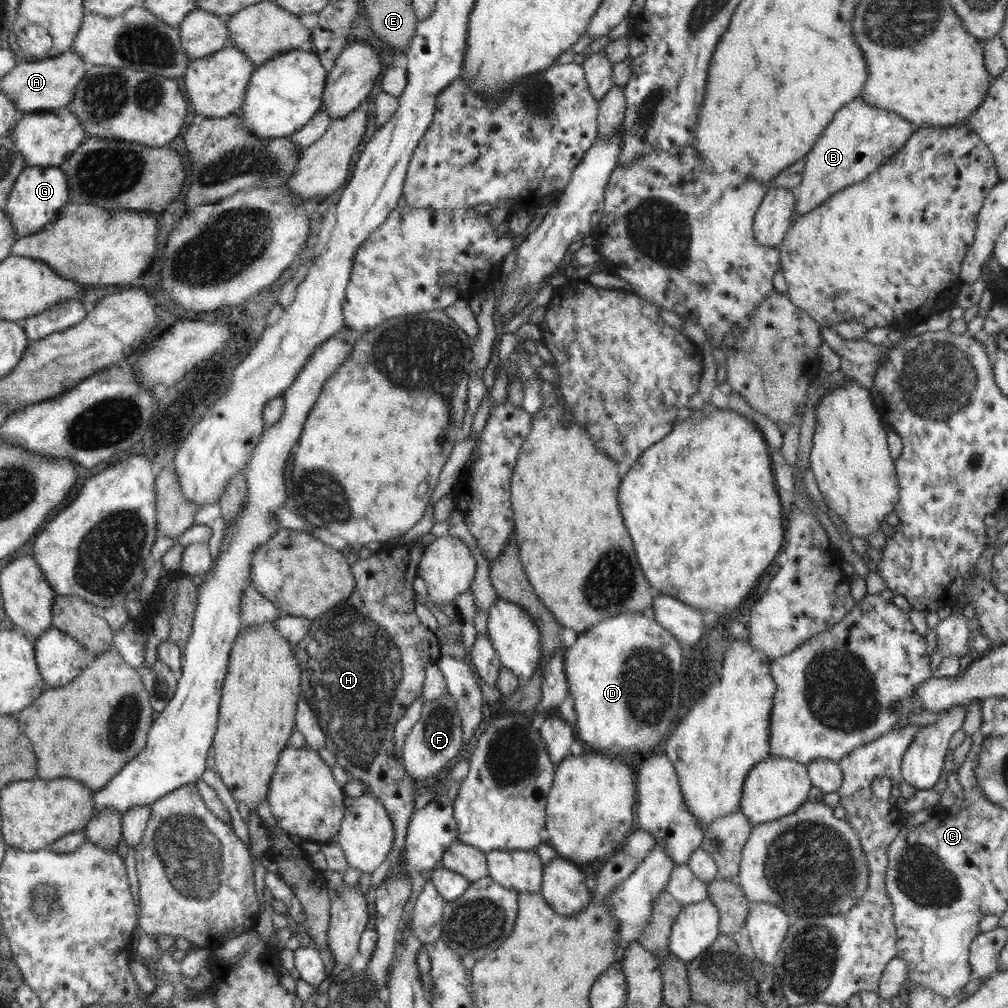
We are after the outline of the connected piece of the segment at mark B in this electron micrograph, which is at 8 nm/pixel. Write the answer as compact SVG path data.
M864 97L848 102L836 112L805 156L802 182L795 189L796 213L803 215L810 212L836 191L864 180L898 152L915 130L916 126L898 113L870 105Z

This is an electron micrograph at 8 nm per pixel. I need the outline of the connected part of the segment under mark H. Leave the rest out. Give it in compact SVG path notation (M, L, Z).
M429 532L418 536L411 543L385 546L372 552L370 558L360 557L356 560L350 568L355 579L352 594L336 607L326 611L324 615L312 619L308 634L294 646L294 655L300 663L300 687L302 687L300 699L310 703L320 718L318 722L326 733L326 748L336 757L336 765L346 769L349 776L369 785L369 794L376 796L394 823L395 840L388 855L390 867L371 895L376 910L377 940L374 954L364 970L366 985L376 989L383 996L389 980L392 958L396 956L397 943L401 938L400 920L404 915L404 906L412 894L412 874L408 873L402 864L404 864L410 819L415 812L415 803L419 803L415 799L416 780L403 768L401 757L394 751L395 726L410 703L422 693L427 665L434 664L442 656L441 643L435 631L426 627L414 611L416 593L412 589L412 581L418 577L416 568L428 544L436 539L436 535Z

